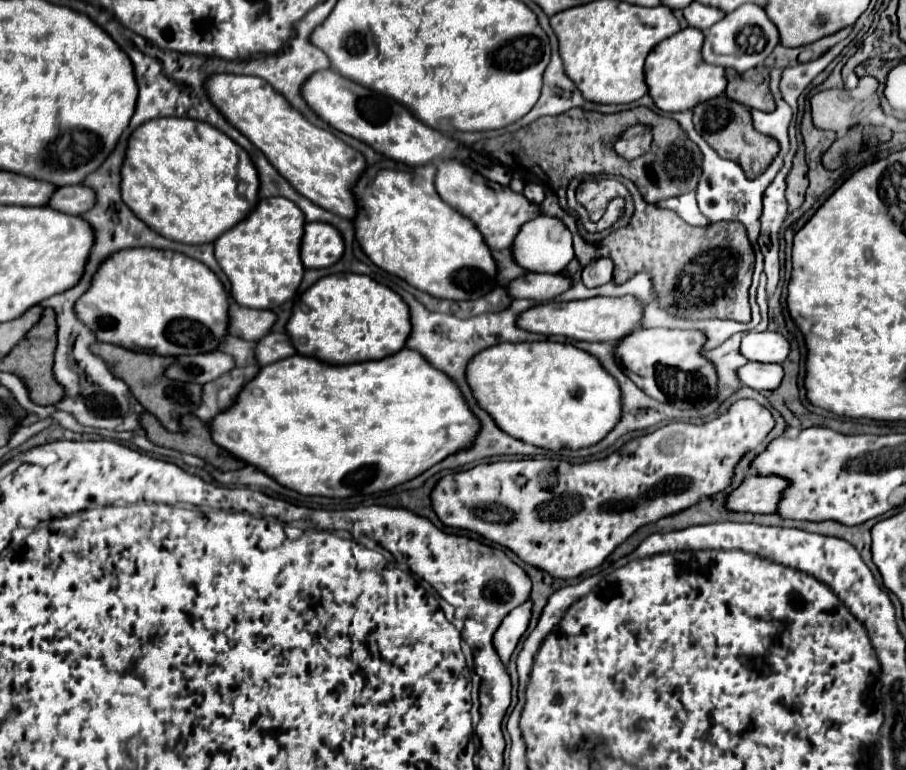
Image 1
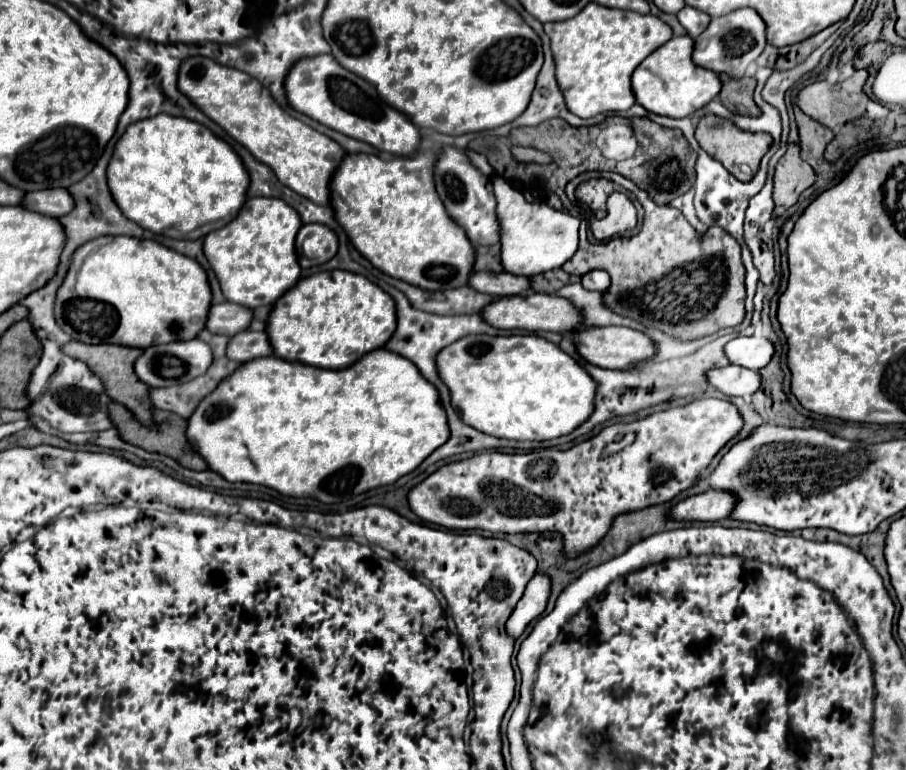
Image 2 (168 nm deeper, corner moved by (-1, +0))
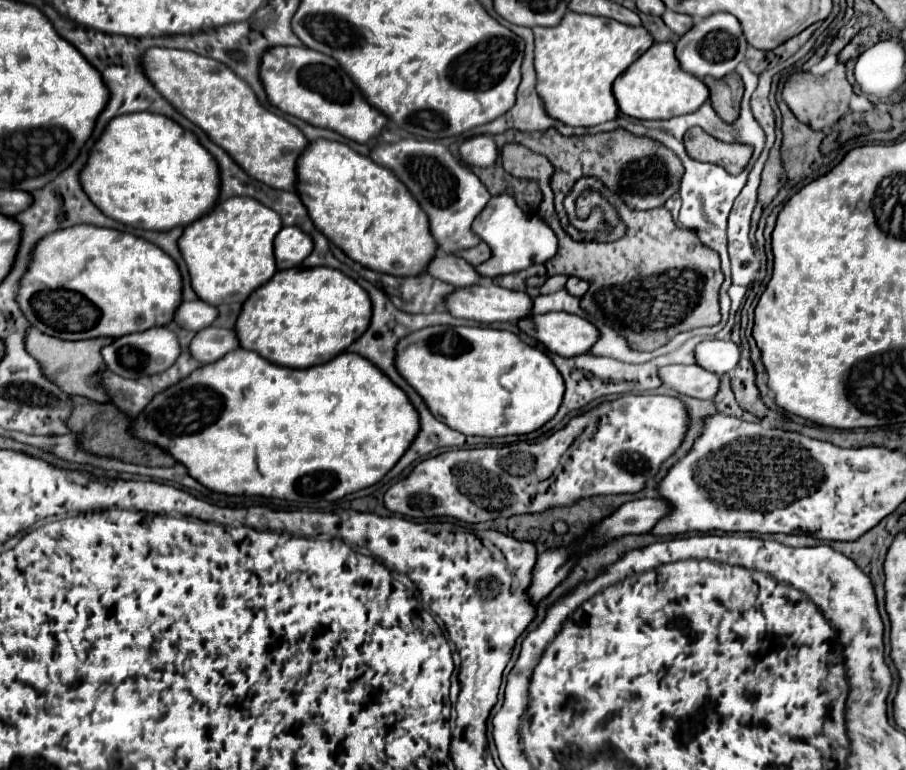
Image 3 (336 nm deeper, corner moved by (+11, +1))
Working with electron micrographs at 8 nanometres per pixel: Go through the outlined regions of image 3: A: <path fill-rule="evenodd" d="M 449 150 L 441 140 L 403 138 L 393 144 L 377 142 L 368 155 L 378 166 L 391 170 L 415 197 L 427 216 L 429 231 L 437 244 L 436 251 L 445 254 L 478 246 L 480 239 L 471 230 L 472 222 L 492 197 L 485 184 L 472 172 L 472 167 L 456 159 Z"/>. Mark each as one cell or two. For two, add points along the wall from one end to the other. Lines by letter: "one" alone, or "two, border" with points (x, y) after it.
A: one

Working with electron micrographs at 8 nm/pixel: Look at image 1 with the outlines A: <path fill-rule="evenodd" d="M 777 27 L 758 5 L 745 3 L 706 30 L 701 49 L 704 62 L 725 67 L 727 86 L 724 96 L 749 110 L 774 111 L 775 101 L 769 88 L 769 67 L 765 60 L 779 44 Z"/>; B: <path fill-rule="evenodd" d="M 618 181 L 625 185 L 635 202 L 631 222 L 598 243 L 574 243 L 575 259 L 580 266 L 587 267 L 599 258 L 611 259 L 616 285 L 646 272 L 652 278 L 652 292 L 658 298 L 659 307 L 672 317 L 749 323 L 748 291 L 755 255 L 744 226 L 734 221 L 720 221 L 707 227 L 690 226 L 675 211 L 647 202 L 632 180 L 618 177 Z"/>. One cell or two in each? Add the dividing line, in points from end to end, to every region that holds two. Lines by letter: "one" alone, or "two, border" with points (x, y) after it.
A: two, border (764, 65), (756, 65), (740, 73), (730, 67), (725, 68)
B: one

